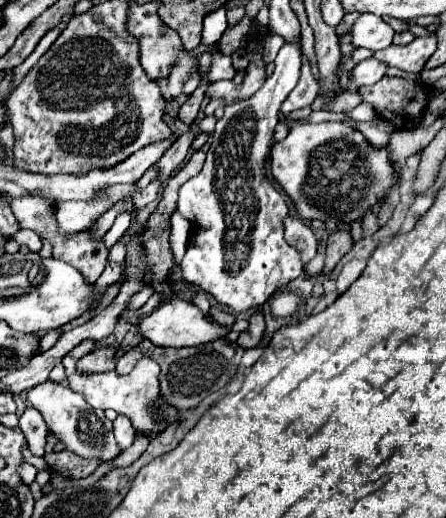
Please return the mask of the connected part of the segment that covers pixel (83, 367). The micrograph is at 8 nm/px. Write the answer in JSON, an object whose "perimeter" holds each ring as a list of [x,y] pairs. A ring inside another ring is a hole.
{"perimeter":[[[97,347],[95,351],[87,353],[83,359],[77,363],[77,373],[89,375],[89,373],[103,373],[103,371],[113,371],[115,365],[103,365],[103,357],[115,357],[113,347]]]}

